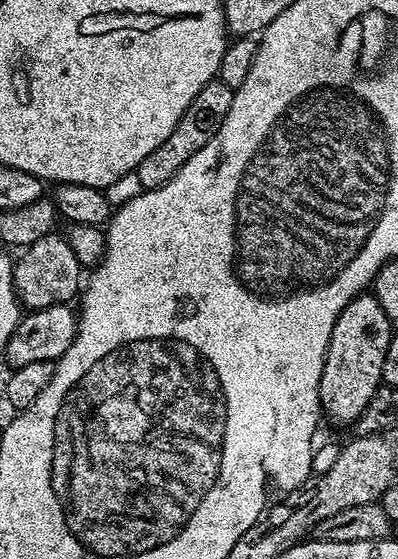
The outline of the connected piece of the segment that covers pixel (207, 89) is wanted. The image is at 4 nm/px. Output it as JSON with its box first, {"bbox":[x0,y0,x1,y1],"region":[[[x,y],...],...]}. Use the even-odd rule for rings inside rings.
{"bbox":[135,77,233,191],"region":[[[218,77],[202,85],[198,97],[194,97],[186,113],[182,113],[182,121],[174,125],[174,133],[170,133],[170,137],[166,137],[166,141],[162,141],[162,145],[158,145],[154,153],[142,157],[137,165],[135,171],[143,190],[149,191],[170,181],[170,177],[174,177],[174,173],[178,173],[178,169],[182,169],[182,165],[186,165],[186,161],[190,161],[190,157],[194,157],[194,153],[198,153],[198,149],[202,149],[202,145],[206,145],[206,141],[210,141],[210,137],[218,133],[218,129],[222,129],[222,121],[226,121],[226,113],[230,113],[232,92],[233,88],[225,85]]]}

